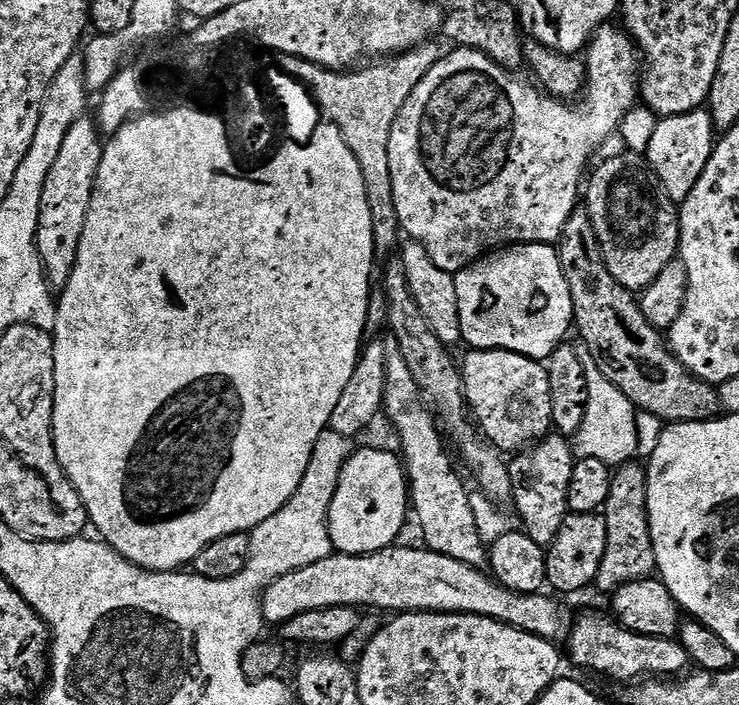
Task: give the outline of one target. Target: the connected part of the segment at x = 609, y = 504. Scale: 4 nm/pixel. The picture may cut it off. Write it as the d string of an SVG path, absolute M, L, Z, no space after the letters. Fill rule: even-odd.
M629 462L619 465L612 473L610 494L606 498L602 515L606 522L606 554L596 575L595 587L611 594L626 582L649 579L656 572L654 546L650 538L648 511L646 510L646 474L643 463Z

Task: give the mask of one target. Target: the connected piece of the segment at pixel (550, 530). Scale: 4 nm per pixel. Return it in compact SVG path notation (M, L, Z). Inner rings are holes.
M559 434L545 436L507 461L512 487L511 503L516 504L516 512L524 523L521 524L523 532L534 538L534 542L545 546L552 544L565 516L569 515L568 490L573 463L573 445Z

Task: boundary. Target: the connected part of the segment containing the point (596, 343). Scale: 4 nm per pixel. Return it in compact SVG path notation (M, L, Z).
M577 210L570 214L566 226L562 230L558 241L558 251L562 270L566 274L566 286L570 286L570 298L572 299L572 318L575 331L580 331L584 339L583 347L596 360L596 368L641 413L649 412L652 416L664 420L668 424L681 424L682 422L698 422L699 420L711 420L722 412L720 393L713 385L705 380L699 380L692 375L677 356L673 356L669 345L662 337L661 329L650 326L642 314L637 297L610 274L610 270L604 261L604 255L600 249L598 238L594 234L594 226L590 222L587 211Z

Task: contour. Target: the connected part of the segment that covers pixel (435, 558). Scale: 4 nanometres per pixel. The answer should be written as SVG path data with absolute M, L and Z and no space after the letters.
M424 546L400 547L383 548L361 556L333 554L322 558L320 562L282 574L261 595L260 609L265 621L278 626L298 614L304 614L306 610L359 609L360 604L373 604L376 608L389 608L392 614L465 612L485 616L553 642L561 641L568 634L570 618L568 620L551 600L551 595L520 596L497 584L487 571L466 562L458 562Z

